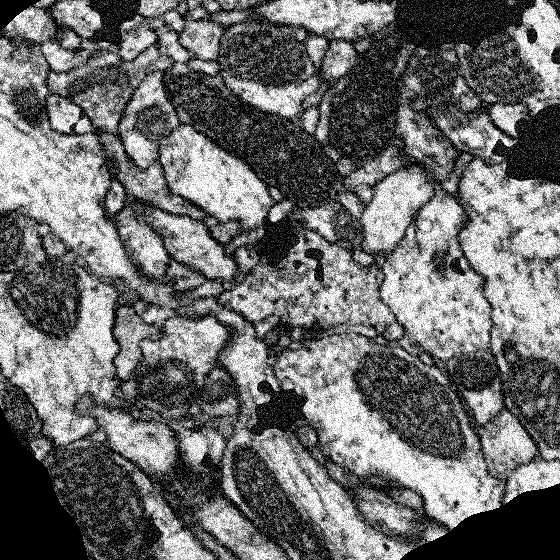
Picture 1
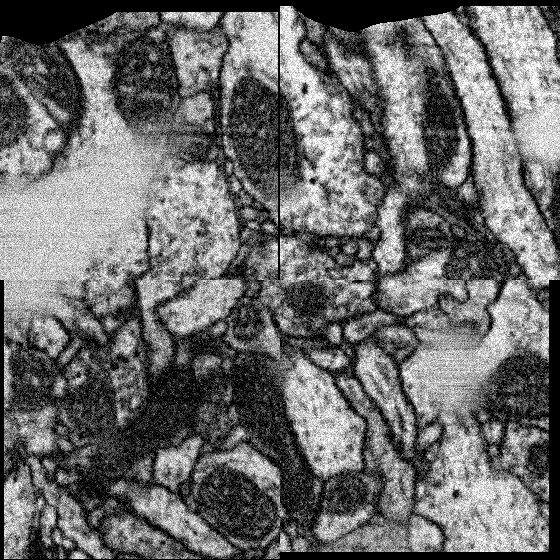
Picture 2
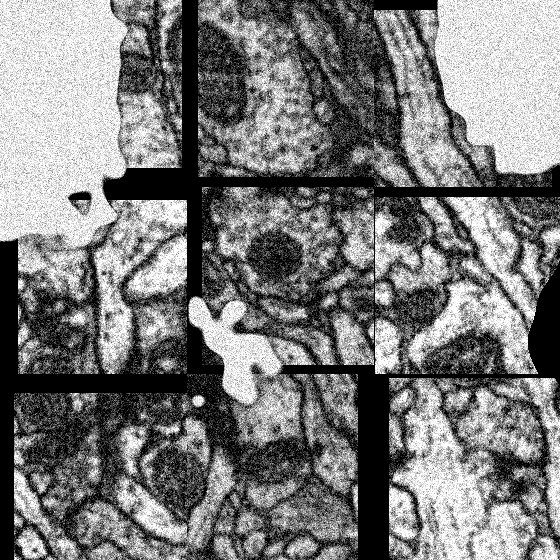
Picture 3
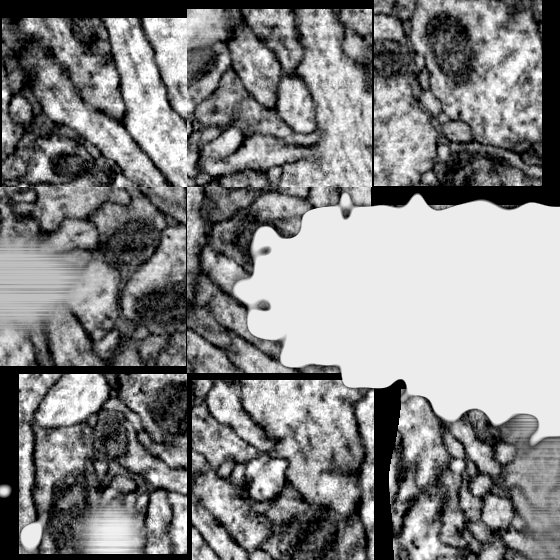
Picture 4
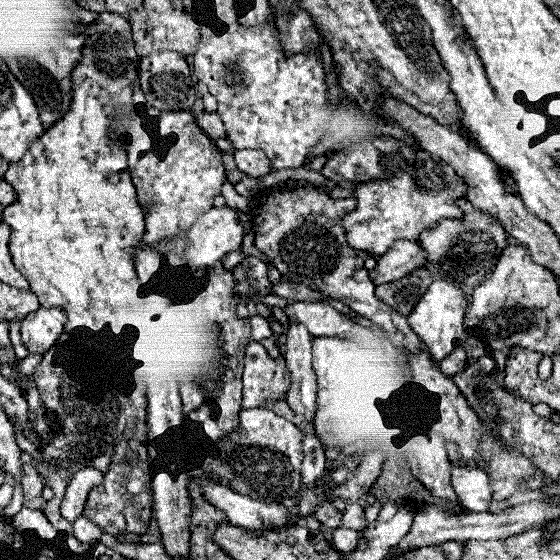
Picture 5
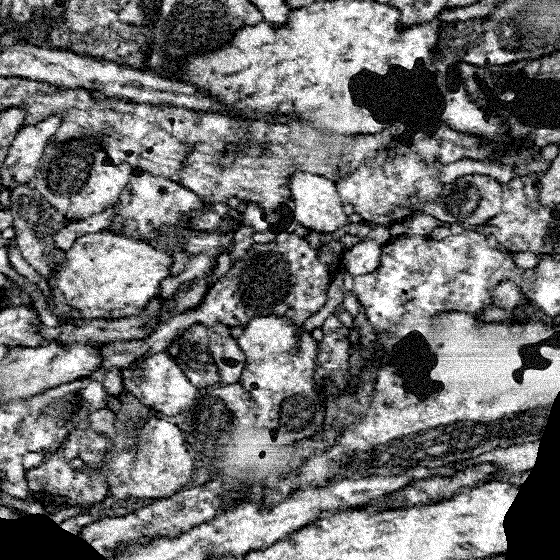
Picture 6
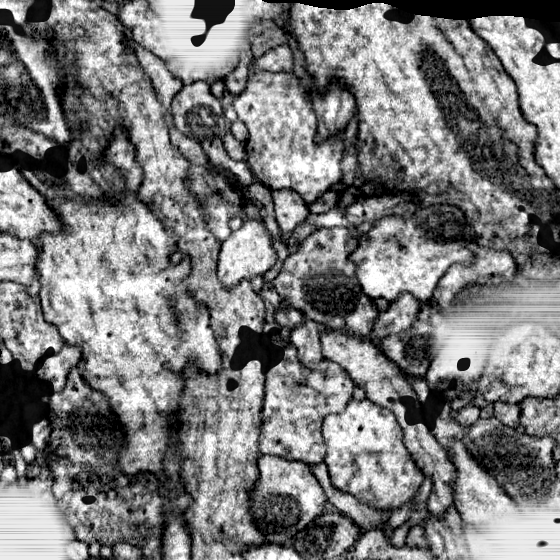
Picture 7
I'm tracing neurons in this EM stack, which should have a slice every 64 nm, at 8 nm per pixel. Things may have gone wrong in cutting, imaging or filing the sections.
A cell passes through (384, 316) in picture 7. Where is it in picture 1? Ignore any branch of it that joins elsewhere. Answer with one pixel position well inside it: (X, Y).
(153, 314)

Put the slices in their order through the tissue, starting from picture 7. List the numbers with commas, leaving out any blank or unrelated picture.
7, 6, 5, 4, 3, 2, 1

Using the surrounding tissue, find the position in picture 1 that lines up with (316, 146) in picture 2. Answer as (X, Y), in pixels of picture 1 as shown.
(362, 418)

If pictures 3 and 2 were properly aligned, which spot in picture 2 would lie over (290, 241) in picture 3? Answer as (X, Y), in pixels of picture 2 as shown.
(323, 285)

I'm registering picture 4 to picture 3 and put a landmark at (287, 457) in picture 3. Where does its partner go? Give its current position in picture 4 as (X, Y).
(207, 55)

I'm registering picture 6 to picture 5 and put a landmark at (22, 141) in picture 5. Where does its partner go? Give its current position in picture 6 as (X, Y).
(461, 43)

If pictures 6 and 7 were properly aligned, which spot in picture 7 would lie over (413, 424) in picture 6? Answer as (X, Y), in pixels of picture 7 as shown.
(431, 111)

